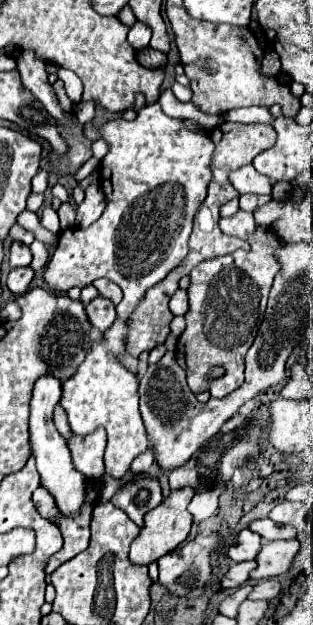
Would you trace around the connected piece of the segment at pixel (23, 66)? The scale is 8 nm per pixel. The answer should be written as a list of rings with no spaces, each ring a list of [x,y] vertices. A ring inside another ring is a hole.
[[[22,51],[18,55],[18,73],[22,79],[22,85],[46,107],[46,111],[60,123],[70,125],[70,119],[74,115],[64,113],[60,109],[60,103],[56,99],[56,93],[52,85],[48,83],[46,71],[42,71],[42,61],[36,57],[34,51]]]

